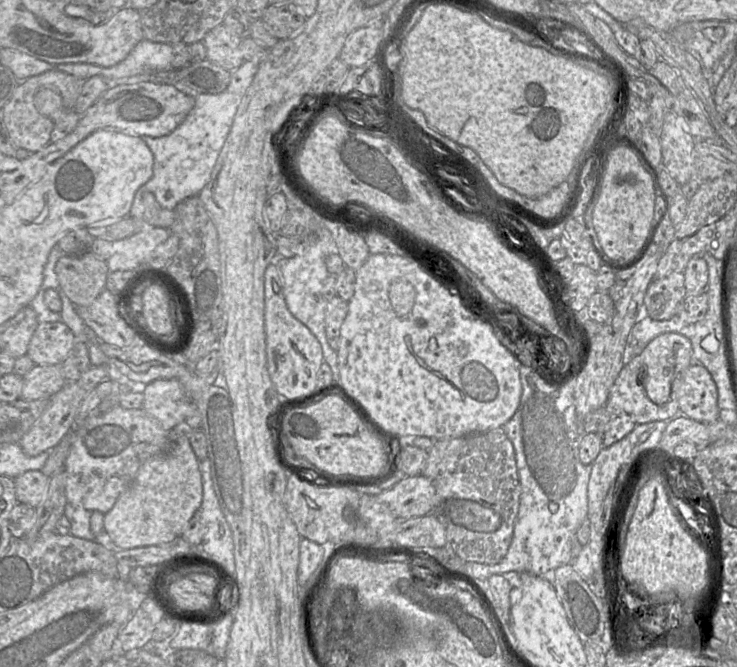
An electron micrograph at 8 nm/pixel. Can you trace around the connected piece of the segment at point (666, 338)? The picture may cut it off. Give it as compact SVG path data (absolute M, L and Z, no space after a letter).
M666 332L652 339L643 351L625 364L611 387L603 406L614 416L626 415L636 424L670 420L681 414L678 406L680 374L694 363L691 341L677 332Z

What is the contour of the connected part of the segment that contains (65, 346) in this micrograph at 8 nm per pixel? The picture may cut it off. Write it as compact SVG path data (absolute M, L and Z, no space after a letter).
M62 321L39 323L27 355L36 365L60 365L77 342L76 336Z

